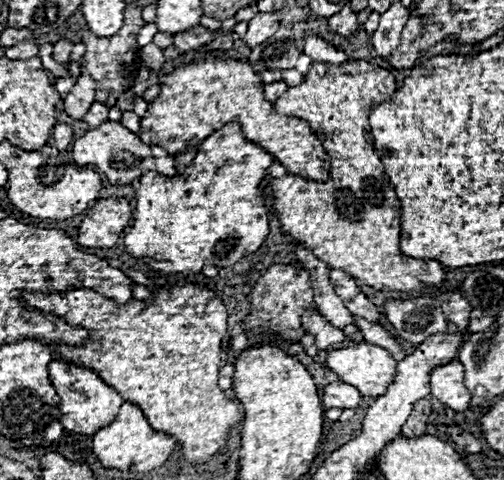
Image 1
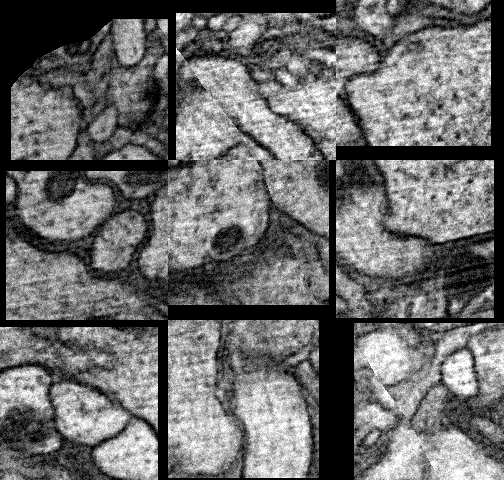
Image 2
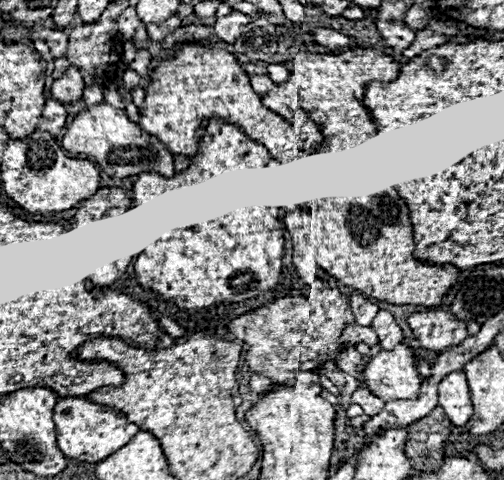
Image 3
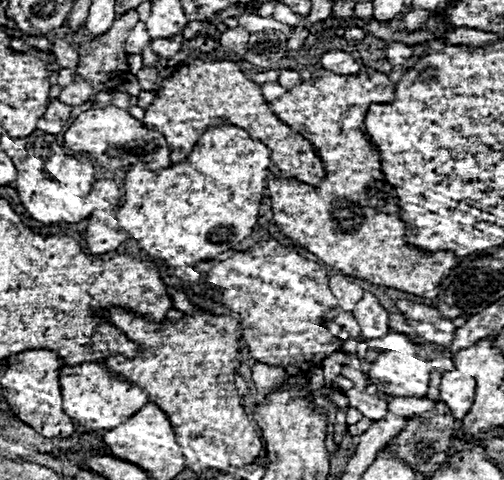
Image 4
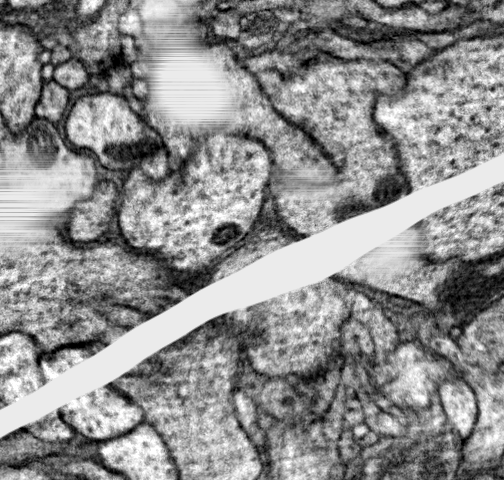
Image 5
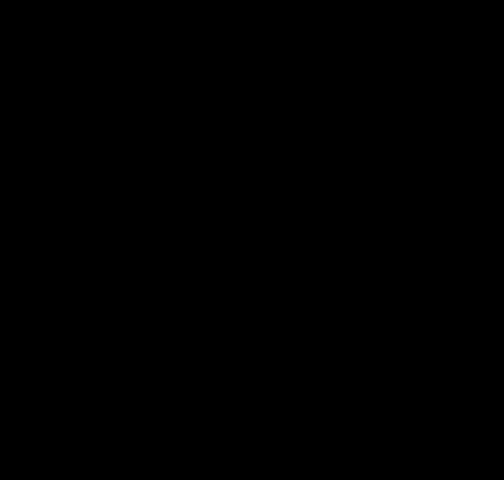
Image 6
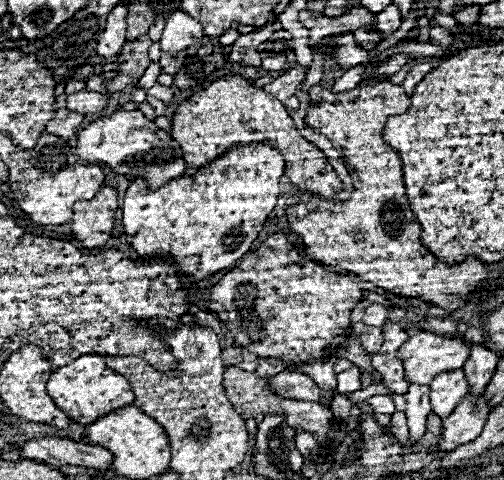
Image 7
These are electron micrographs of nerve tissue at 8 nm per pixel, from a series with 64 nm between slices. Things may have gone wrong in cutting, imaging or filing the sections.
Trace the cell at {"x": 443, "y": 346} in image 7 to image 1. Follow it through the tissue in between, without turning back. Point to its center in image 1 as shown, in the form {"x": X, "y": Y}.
{"x": 368, "y": 367}

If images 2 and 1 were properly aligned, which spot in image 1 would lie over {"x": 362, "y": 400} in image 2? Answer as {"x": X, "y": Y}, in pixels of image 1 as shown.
{"x": 336, "y": 380}

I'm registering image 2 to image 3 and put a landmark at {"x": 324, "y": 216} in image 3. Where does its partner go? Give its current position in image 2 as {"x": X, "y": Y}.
{"x": 297, "y": 177}

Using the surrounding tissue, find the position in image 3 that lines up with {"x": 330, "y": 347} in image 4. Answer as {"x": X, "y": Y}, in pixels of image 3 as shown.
{"x": 336, "y": 354}

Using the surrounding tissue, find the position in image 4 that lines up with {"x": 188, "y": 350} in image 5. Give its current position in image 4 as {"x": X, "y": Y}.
{"x": 188, "y": 334}

